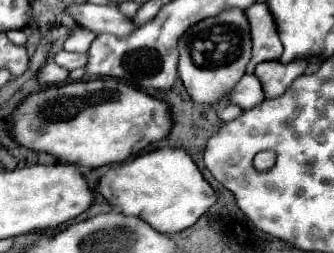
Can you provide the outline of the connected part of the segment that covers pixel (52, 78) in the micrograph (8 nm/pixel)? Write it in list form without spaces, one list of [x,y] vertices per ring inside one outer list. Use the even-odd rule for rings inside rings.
[[[50,60],[50,62],[46,62],[46,64],[38,70],[36,78],[38,78],[38,82],[44,84],[44,86],[54,86],[54,84],[62,84],[62,82],[66,82],[68,72],[66,72],[64,68],[56,66],[56,62]]]

